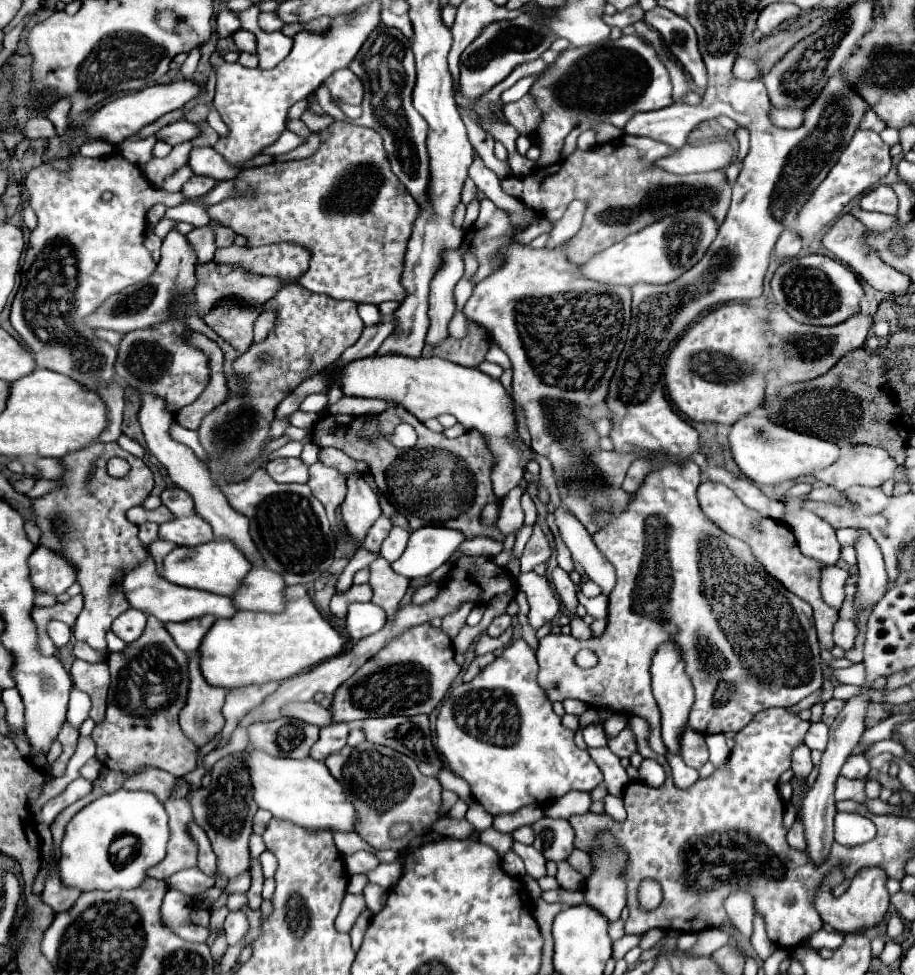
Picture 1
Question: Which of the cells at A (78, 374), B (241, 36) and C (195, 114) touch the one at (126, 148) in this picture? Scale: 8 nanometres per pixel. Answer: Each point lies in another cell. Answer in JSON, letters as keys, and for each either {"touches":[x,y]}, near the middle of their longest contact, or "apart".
{"A":{"touches":[127,159]},"B":"apart","C":"apart"}

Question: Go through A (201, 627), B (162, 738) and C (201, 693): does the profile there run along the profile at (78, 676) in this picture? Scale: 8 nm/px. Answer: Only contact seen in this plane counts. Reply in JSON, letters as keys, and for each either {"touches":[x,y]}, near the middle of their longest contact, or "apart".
{"A":"apart","B":{"touches":[107,692]},"C":"apart"}

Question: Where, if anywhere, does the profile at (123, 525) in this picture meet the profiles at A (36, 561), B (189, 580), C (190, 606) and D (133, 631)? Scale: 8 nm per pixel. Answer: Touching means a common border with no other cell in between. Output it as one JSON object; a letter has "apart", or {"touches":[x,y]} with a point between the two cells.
{"A":{"touches":[62,556]},"B":"apart","C":{"touches":[124,577]},"D":{"touches":[118,616]}}

